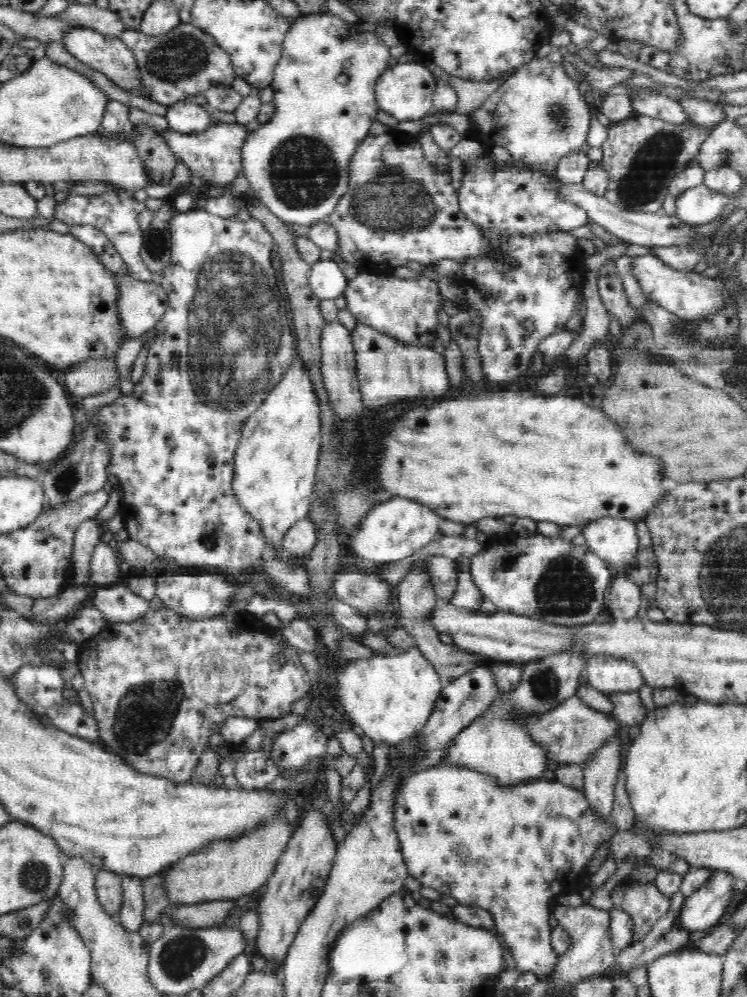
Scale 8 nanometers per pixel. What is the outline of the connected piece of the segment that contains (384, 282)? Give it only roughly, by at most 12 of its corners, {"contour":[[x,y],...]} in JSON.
{"contour":[[364,274],[349,280],[357,324],[414,346],[436,340],[438,282]]}

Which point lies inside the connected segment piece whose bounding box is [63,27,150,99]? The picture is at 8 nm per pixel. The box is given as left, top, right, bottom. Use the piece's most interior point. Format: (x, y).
(109, 55)

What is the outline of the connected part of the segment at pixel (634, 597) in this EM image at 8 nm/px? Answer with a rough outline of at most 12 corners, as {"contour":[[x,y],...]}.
{"contour":[[625,575],[609,587],[611,617],[638,617],[641,588]]}

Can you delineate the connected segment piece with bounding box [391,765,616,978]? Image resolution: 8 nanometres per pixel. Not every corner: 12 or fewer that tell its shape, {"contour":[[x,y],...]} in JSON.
{"contour":[[402,780],[409,876],[493,914],[515,969],[552,974],[548,890],[615,834],[557,780]]}

